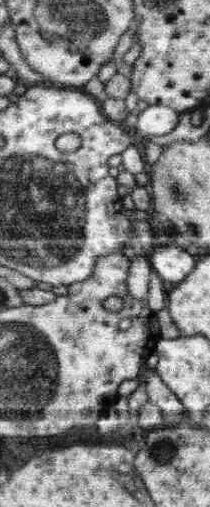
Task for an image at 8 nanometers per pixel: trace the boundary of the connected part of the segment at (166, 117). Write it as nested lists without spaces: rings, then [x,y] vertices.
[[[163,104],[150,105],[140,111],[136,131],[143,137],[165,135],[173,131],[179,121],[179,112]]]

